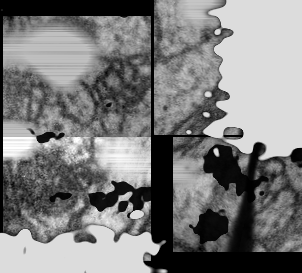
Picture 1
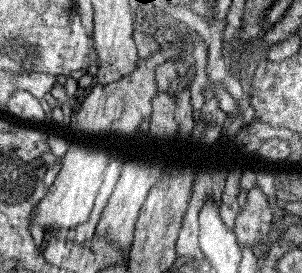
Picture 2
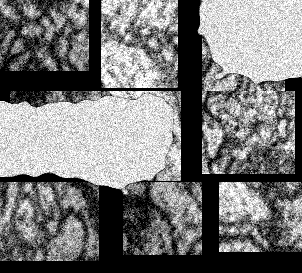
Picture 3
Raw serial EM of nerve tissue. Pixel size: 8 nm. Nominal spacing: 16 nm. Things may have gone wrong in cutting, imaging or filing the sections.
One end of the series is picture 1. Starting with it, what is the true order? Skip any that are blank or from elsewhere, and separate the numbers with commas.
1, 2, 3

